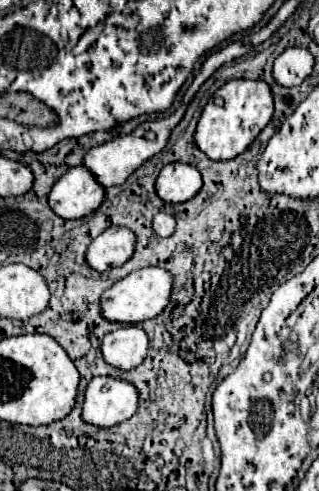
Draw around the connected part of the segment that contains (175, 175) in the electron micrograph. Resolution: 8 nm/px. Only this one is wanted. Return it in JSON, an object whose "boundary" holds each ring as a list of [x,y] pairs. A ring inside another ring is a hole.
{"boundary":[[[182,162],[166,164],[156,178],[156,194],[164,202],[172,204],[190,200],[192,196],[198,194],[200,188],[202,188],[200,172],[194,166]]]}

